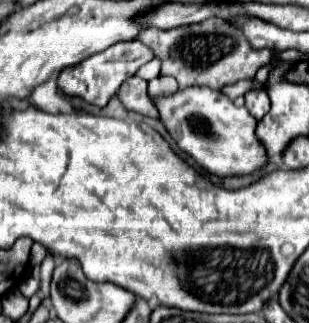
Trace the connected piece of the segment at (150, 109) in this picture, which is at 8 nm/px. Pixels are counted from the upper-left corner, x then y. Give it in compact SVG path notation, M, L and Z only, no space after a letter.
M132 77L132 79L128 79L122 87L120 87L120 91L118 91L118 99L120 99L120 103L126 107L126 109L130 109L130 111L136 111L136 113L140 113L140 115L148 115L148 117L160 117L158 115L158 109L154 107L154 103L148 99L148 95L146 93L140 93L140 89L146 89L146 81L144 79L140 79L140 77Z

